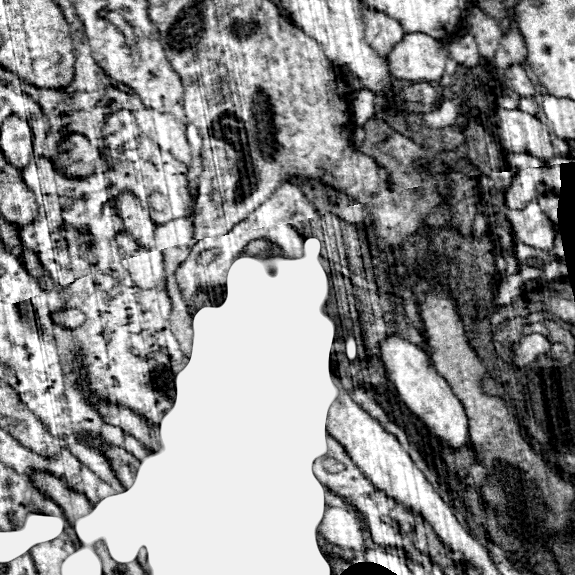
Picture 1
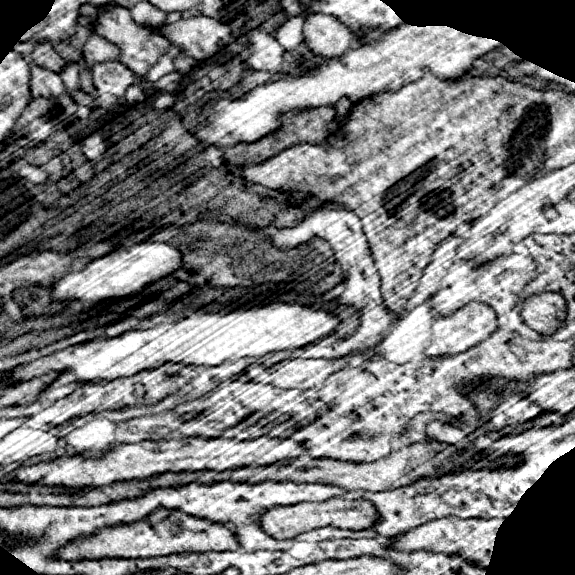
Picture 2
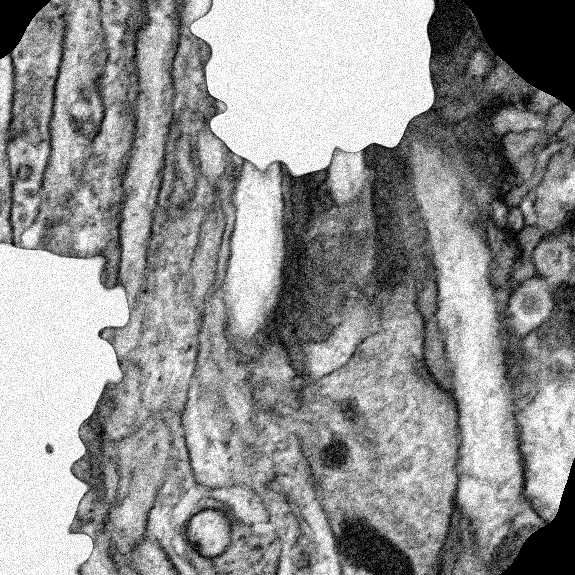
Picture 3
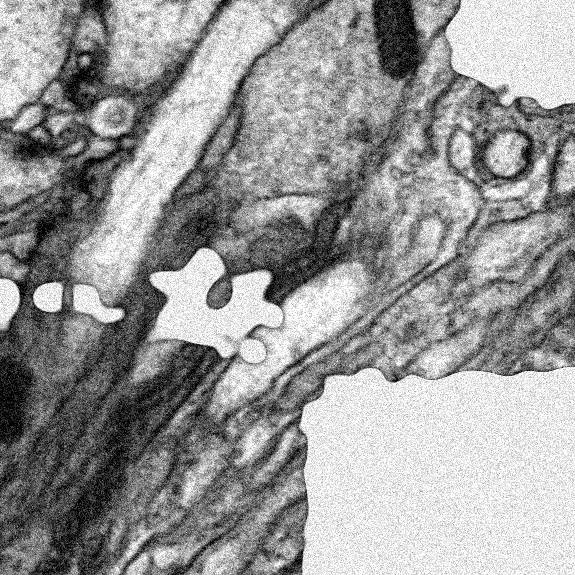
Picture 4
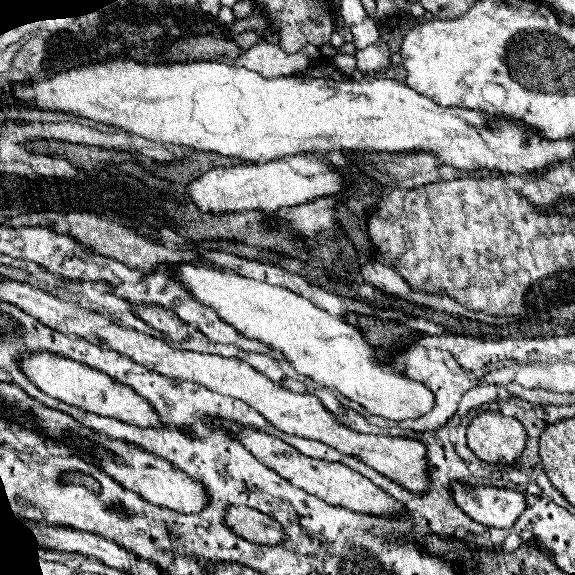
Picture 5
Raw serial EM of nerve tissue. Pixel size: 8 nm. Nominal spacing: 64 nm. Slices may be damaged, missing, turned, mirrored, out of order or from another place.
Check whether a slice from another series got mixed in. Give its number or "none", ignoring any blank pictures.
none

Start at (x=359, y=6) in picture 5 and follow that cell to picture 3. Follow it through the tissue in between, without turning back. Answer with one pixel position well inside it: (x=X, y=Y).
(x=530, y=305)

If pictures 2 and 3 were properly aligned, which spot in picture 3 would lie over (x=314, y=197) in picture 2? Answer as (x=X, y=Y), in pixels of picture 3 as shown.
(x=370, y=334)

